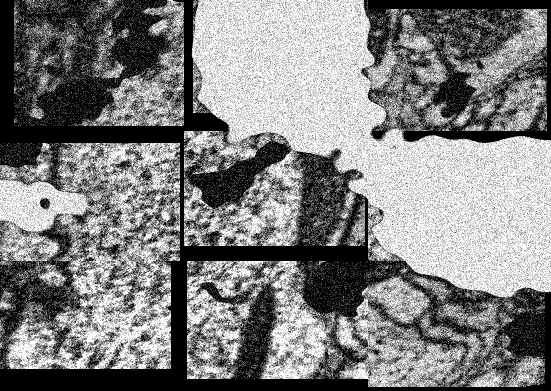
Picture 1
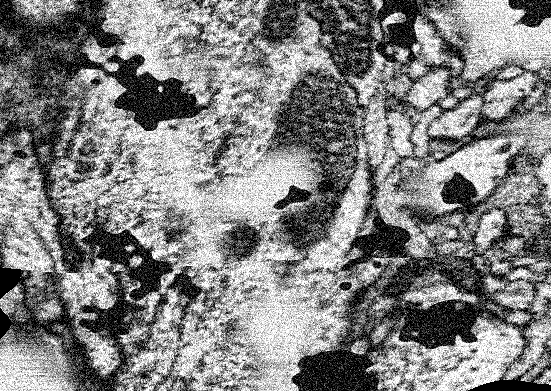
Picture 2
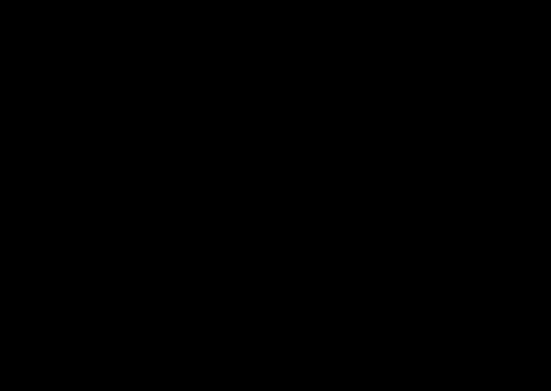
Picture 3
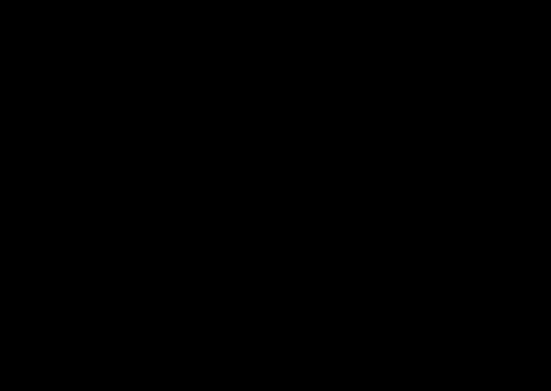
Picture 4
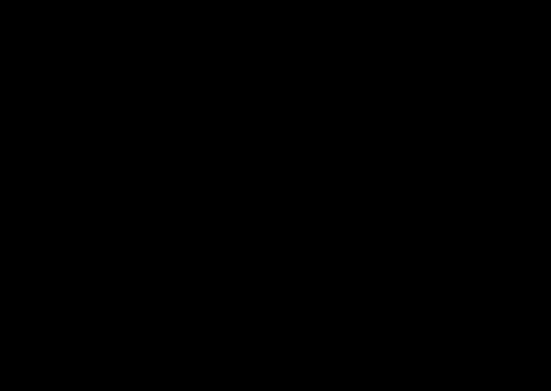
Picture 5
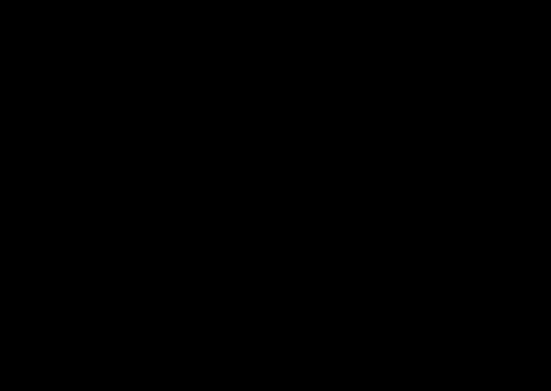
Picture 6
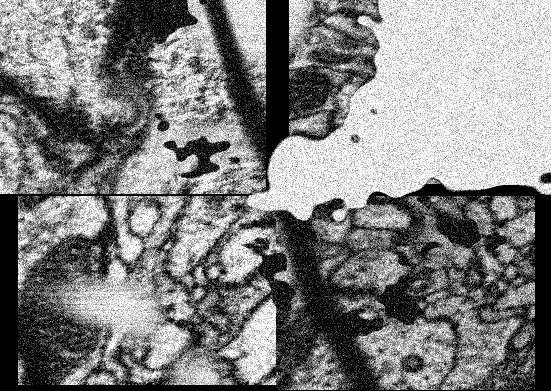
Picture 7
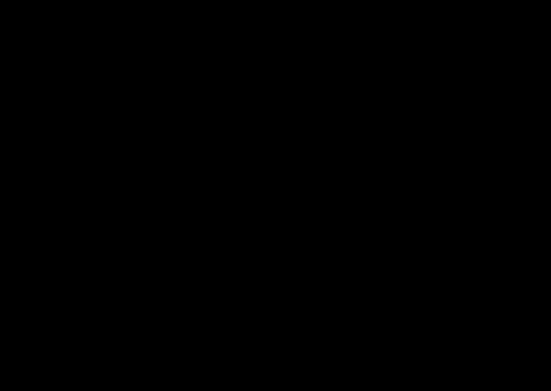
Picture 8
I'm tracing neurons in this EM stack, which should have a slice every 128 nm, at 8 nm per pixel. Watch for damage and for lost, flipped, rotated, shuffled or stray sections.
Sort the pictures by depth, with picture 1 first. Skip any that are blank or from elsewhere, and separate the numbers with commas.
1, 2, 7

